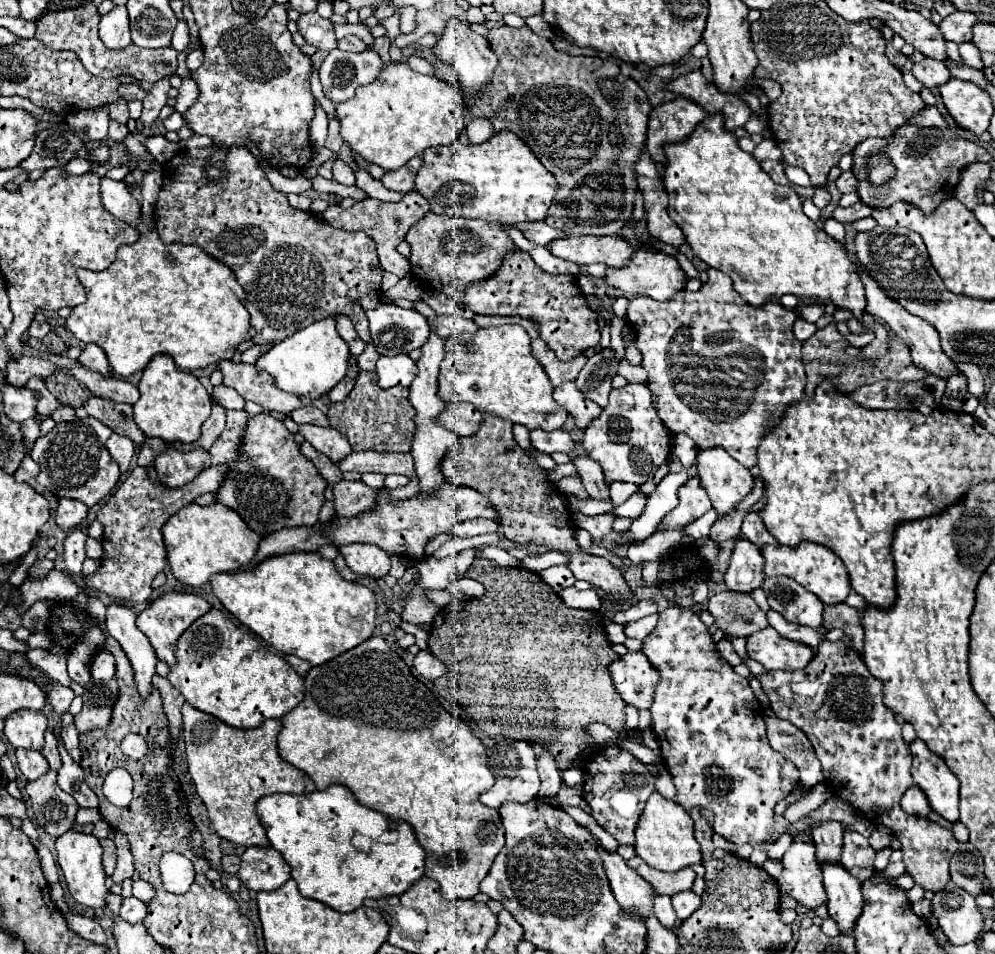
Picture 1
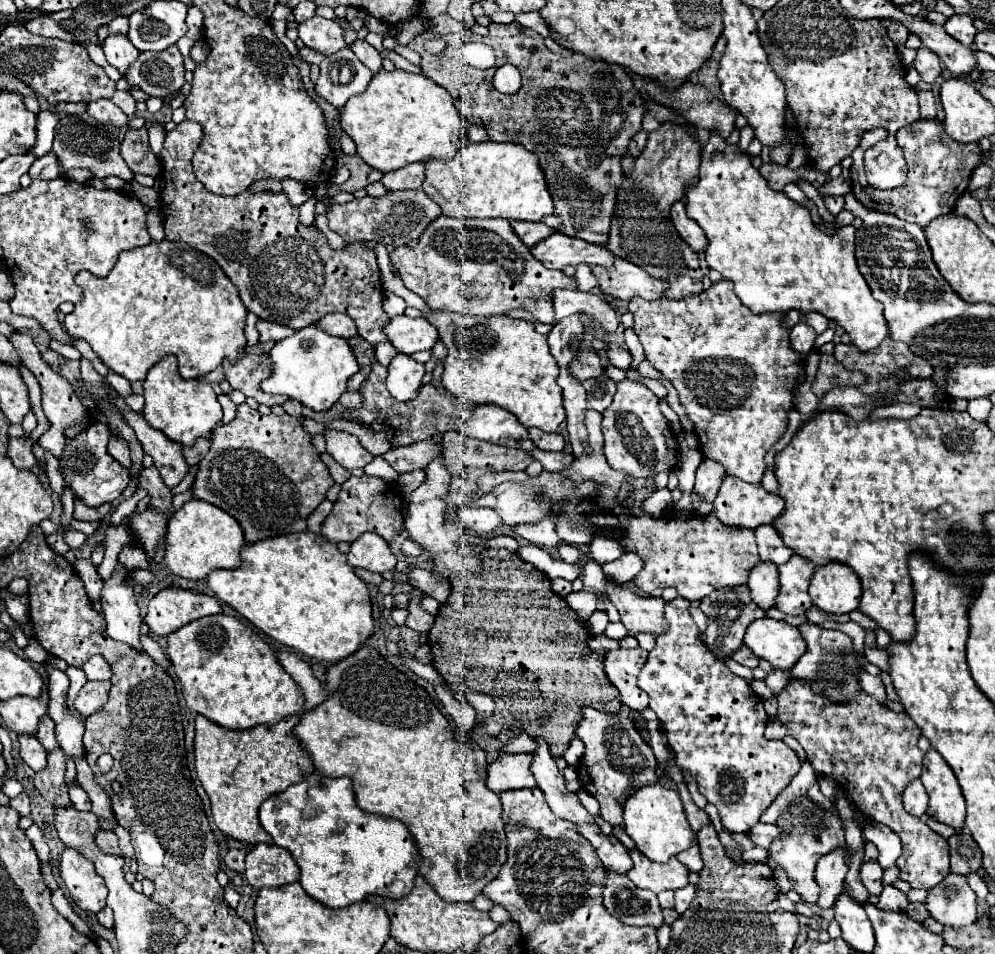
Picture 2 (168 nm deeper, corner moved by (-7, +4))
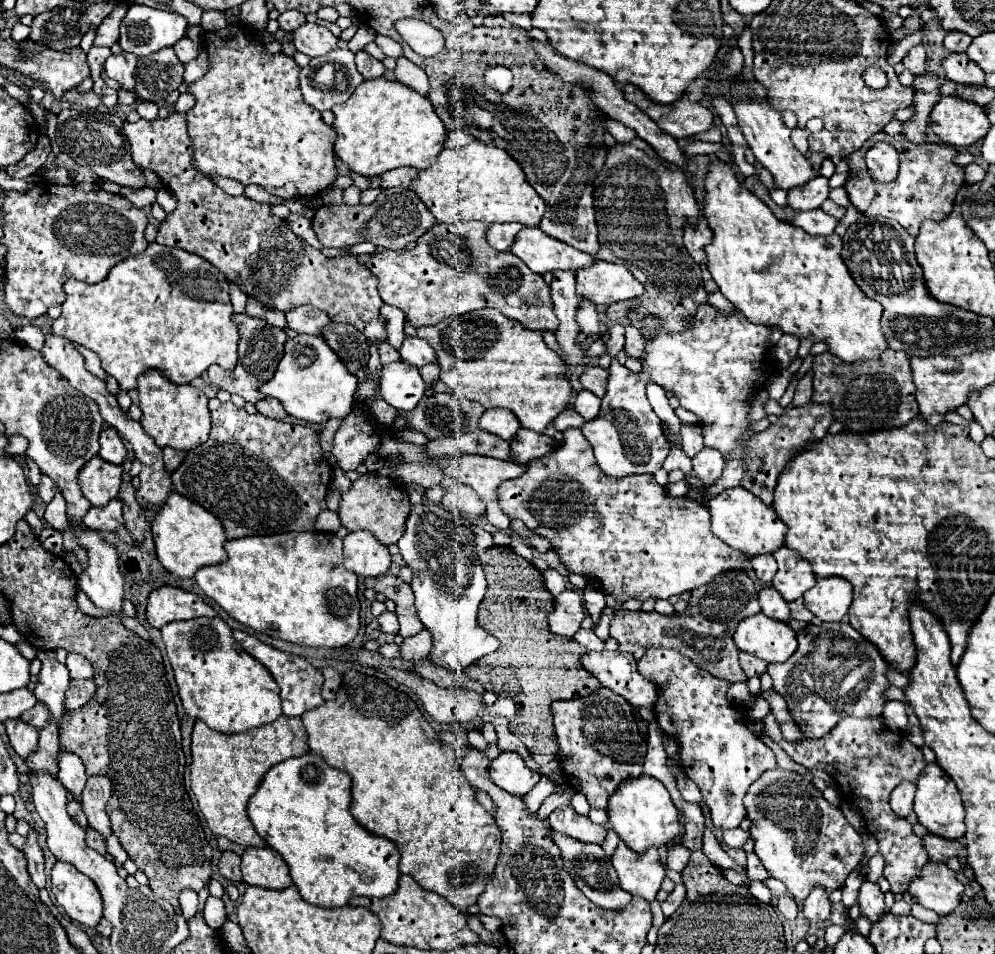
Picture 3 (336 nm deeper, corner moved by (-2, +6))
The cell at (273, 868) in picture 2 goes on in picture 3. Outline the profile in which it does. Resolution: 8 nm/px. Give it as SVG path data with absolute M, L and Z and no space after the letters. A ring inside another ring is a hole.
M266 846L266 848L246 848L242 854L242 876L250 886L282 890L292 886L292 878L288 874L288 866L282 856Z

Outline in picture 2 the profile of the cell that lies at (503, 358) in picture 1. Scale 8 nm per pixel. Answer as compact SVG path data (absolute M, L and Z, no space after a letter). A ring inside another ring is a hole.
M429 310L423 312L425 318L437 328L439 338L445 342L449 348L449 354L445 358L445 372L441 376L445 390L455 394L459 400L469 400L473 404L485 404L493 402L511 414L517 416L517 420L525 428L541 428L545 432L557 432L559 424L565 420L565 410L563 410L563 392L557 384L559 376L559 366L555 366L555 358L551 358L549 346L547 346L547 336L535 332L531 322L525 320L513 320L509 316L463 316L463 314L453 314L453 312L435 312L431 314Z

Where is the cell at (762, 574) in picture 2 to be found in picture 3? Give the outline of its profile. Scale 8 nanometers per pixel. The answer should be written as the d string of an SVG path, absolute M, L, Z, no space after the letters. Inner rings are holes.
M764 588L758 596L762 612L768 618L774 618L778 622L788 622L790 614L788 614L788 604L786 600L780 596L780 592L776 592L776 588Z

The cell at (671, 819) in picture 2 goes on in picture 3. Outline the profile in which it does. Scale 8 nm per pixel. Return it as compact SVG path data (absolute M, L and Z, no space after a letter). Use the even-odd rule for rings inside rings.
M648 774L630 778L630 780L622 780L622 784L610 794L608 820L612 824L612 830L620 836L620 840L628 848L632 848L634 852L640 852L640 854L646 852L650 846L670 844L680 834L678 808L674 806L666 786Z

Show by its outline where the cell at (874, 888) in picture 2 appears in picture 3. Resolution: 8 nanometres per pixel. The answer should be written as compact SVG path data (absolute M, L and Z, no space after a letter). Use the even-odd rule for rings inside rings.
M864 882L860 888L860 896L858 896L858 906L860 906L860 914L866 916L872 924L876 924L878 918L884 916L884 894L880 892L878 884L872 882Z

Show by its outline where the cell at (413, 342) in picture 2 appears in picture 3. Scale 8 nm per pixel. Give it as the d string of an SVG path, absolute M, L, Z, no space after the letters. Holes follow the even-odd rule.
M416 336L404 340L400 354L402 354L402 362L406 362L410 366L418 366L418 368L436 362L434 348L430 348L430 344L426 340L416 338Z

